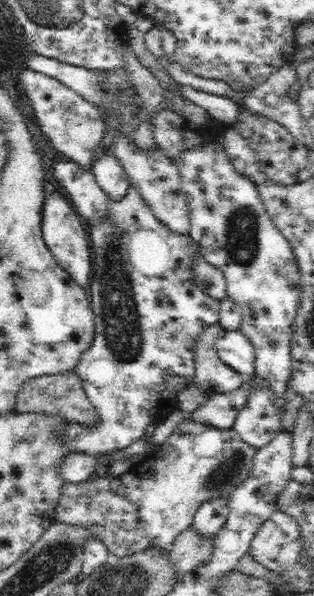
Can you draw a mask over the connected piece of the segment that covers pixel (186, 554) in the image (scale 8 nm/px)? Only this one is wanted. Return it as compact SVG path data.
M190 527L180 533L170 549L169 560L176 568L177 579L192 573L196 566L204 565L210 558L213 550L212 539L202 539L200 533Z

